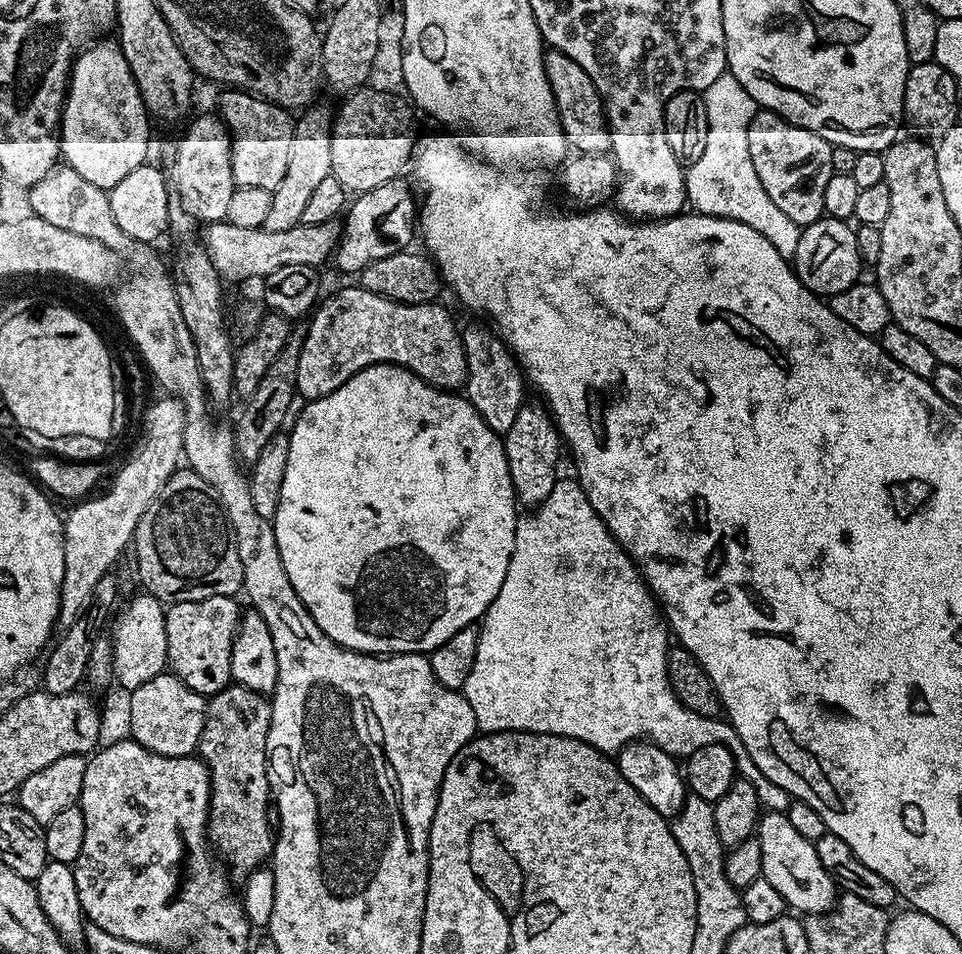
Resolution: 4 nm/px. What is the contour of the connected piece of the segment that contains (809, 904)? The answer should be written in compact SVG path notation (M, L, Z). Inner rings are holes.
M765 811L760 817L760 823L756 826L754 838L762 850L760 875L766 882L770 882L770 886L774 886L774 890L778 890L778 894L782 894L784 903L789 909L797 908L797 910L792 910L800 914L811 914L813 912L826 912L836 903L838 885L822 866L822 862L818 862L815 843L802 838L802 834L798 834L798 830L794 830L794 826L790 826L790 818L785 813Z

